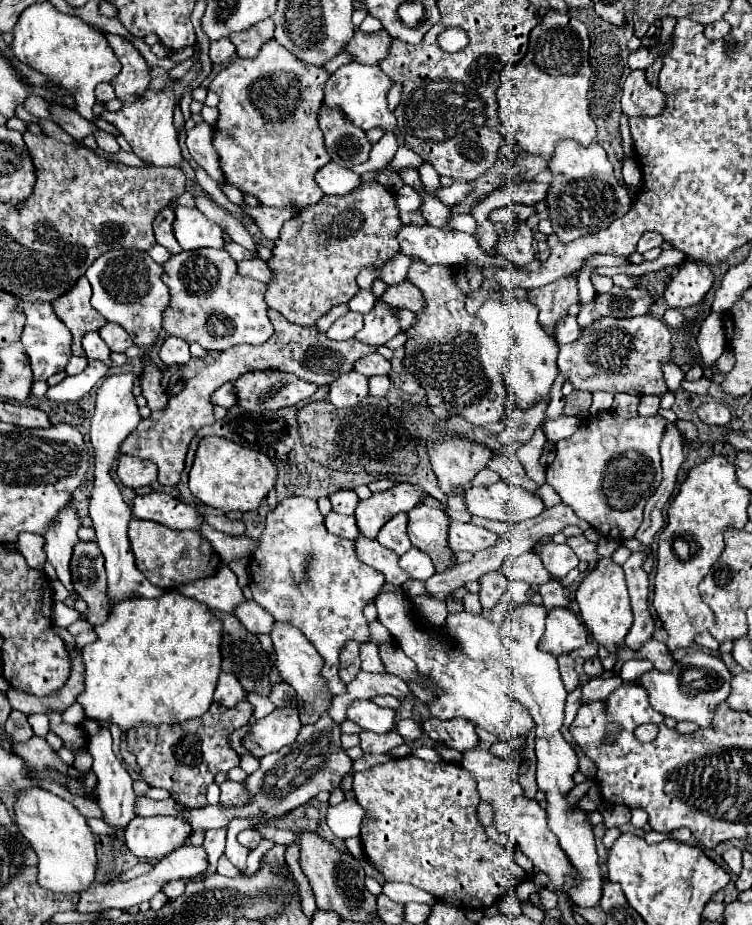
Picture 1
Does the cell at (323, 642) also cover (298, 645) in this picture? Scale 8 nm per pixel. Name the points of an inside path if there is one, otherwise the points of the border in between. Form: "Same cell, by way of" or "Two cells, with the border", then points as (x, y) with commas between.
Two cells, with the border (276, 620), (291, 622), (291, 625), (298, 627), (303, 632), (303, 635), (313, 644), (316, 652), (322, 657), (320, 676), (325, 682)

